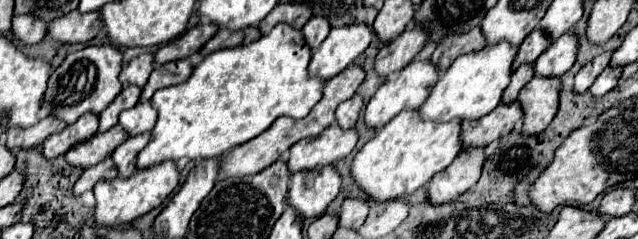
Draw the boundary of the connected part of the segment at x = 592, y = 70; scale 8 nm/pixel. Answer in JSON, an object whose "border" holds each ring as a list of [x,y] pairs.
{"border":[[[605,51],[597,57],[593,57],[593,61],[589,61],[577,75],[575,75],[575,91],[583,93],[589,89],[589,85],[593,85],[593,81],[599,77],[599,73],[609,65],[613,51]]]}

